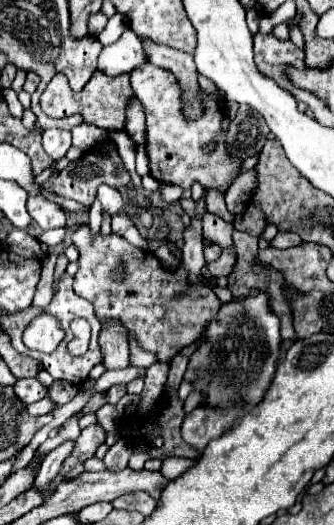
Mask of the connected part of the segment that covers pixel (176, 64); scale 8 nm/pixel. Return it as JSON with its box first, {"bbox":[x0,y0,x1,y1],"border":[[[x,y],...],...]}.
{"bbox":[141,38,201,118],"border":[[[141,38],[143,50],[145,54],[149,54],[149,62],[157,64],[159,68],[165,68],[173,74],[177,74],[181,88],[185,92],[185,114],[189,118],[197,118],[201,114],[201,102],[197,102],[197,92],[199,92],[199,84],[197,84],[197,68],[193,62],[191,54],[185,54],[181,50],[173,50],[169,46],[161,46],[155,42],[149,42],[147,38]]]}

